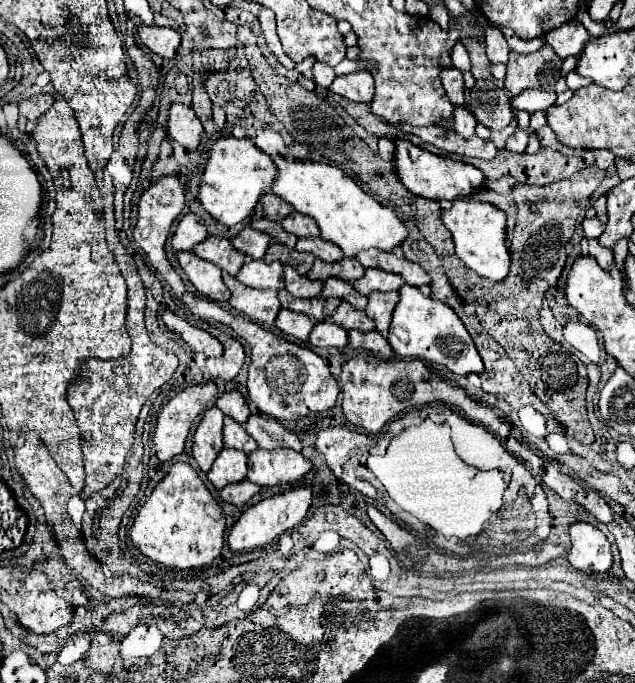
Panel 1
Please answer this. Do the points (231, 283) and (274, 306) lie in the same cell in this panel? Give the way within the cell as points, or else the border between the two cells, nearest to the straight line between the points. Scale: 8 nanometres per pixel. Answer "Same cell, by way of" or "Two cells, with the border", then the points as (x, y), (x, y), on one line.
Same cell, by way of (268, 302)

